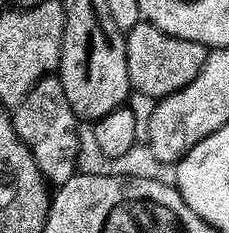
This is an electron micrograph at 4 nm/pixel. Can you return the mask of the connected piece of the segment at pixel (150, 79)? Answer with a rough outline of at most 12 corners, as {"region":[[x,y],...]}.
{"region":[[142,21],[126,32],[126,73],[149,101],[178,93],[209,48]]}

